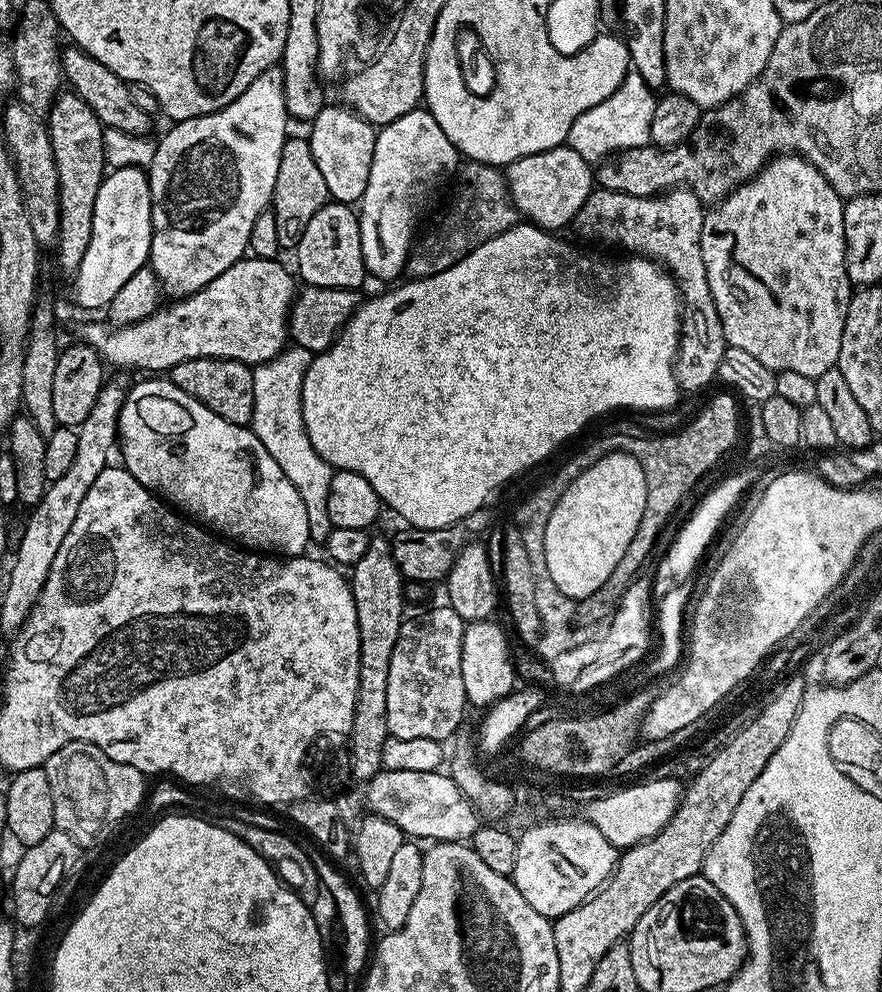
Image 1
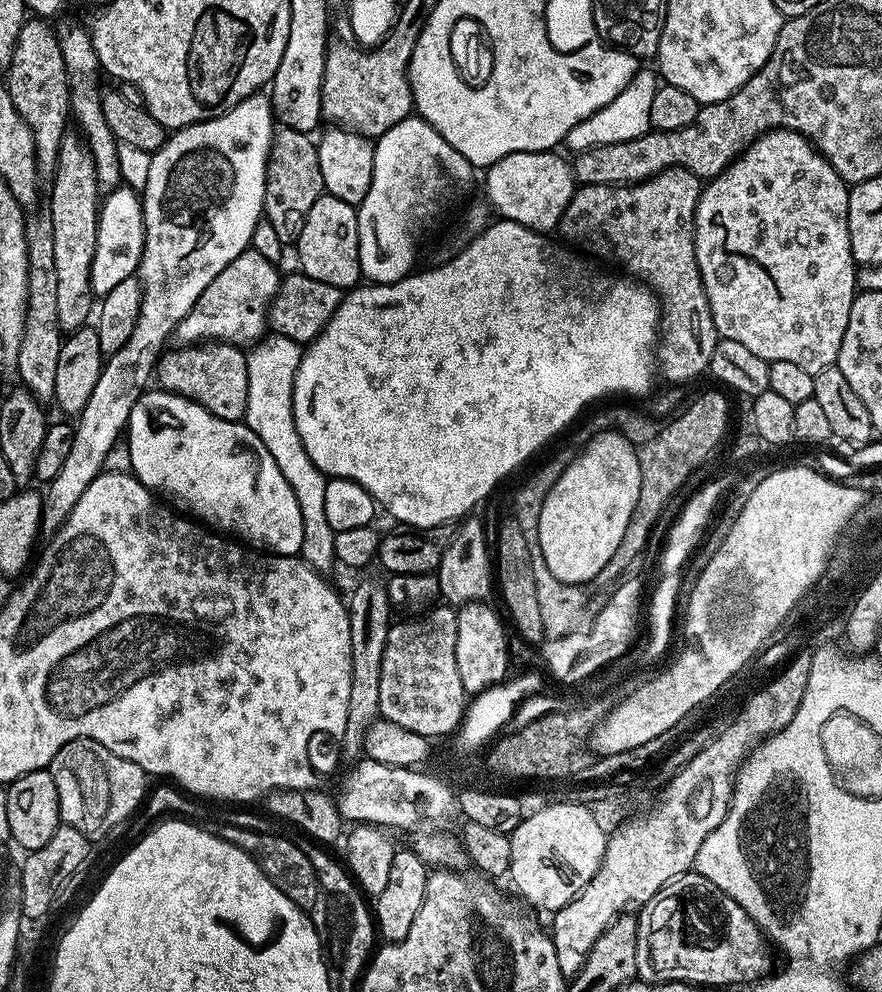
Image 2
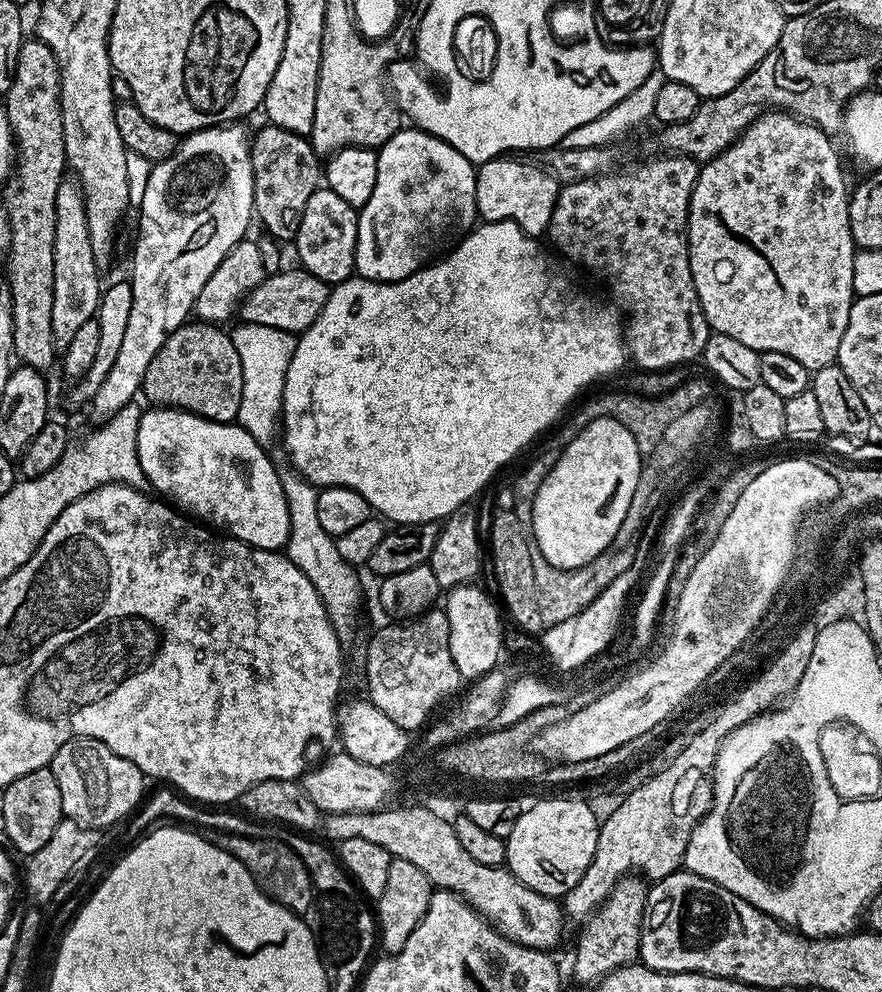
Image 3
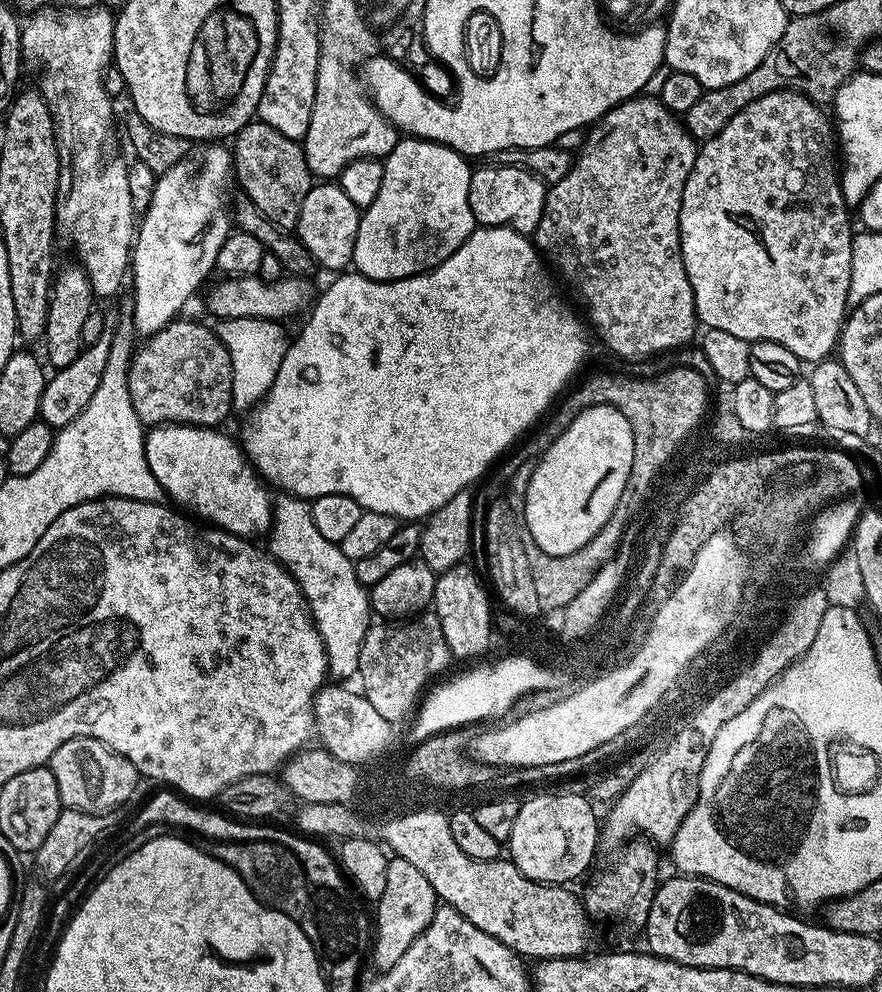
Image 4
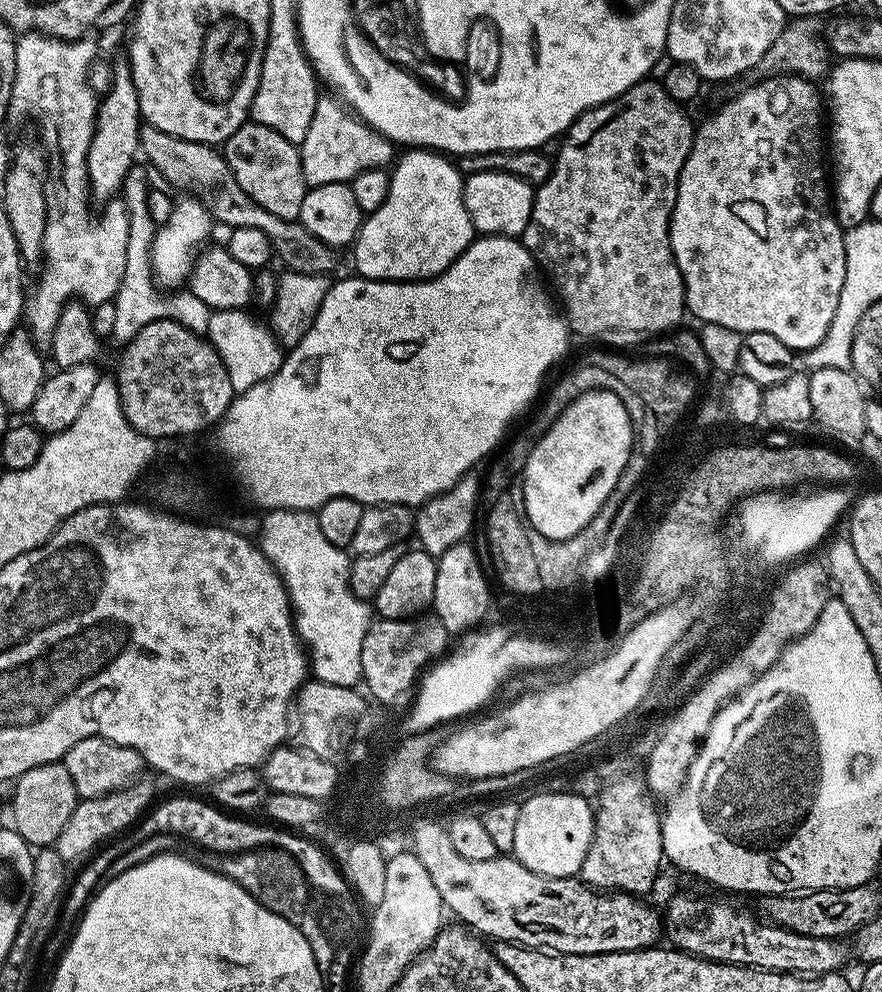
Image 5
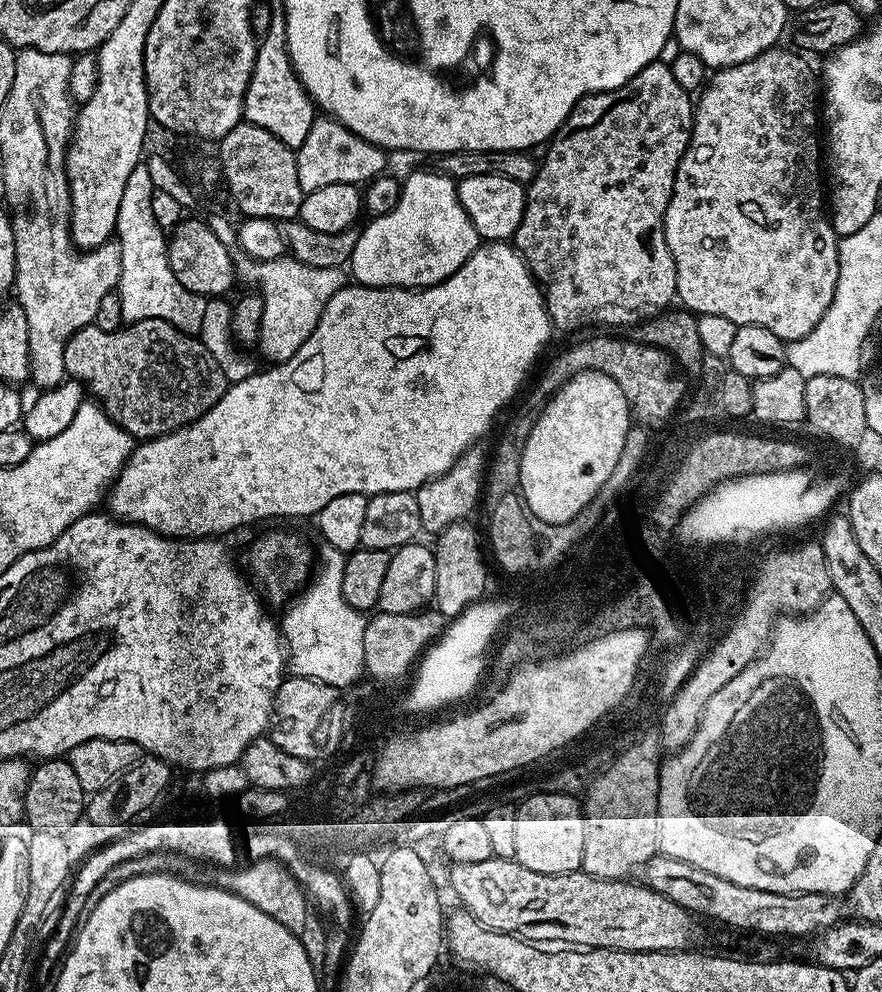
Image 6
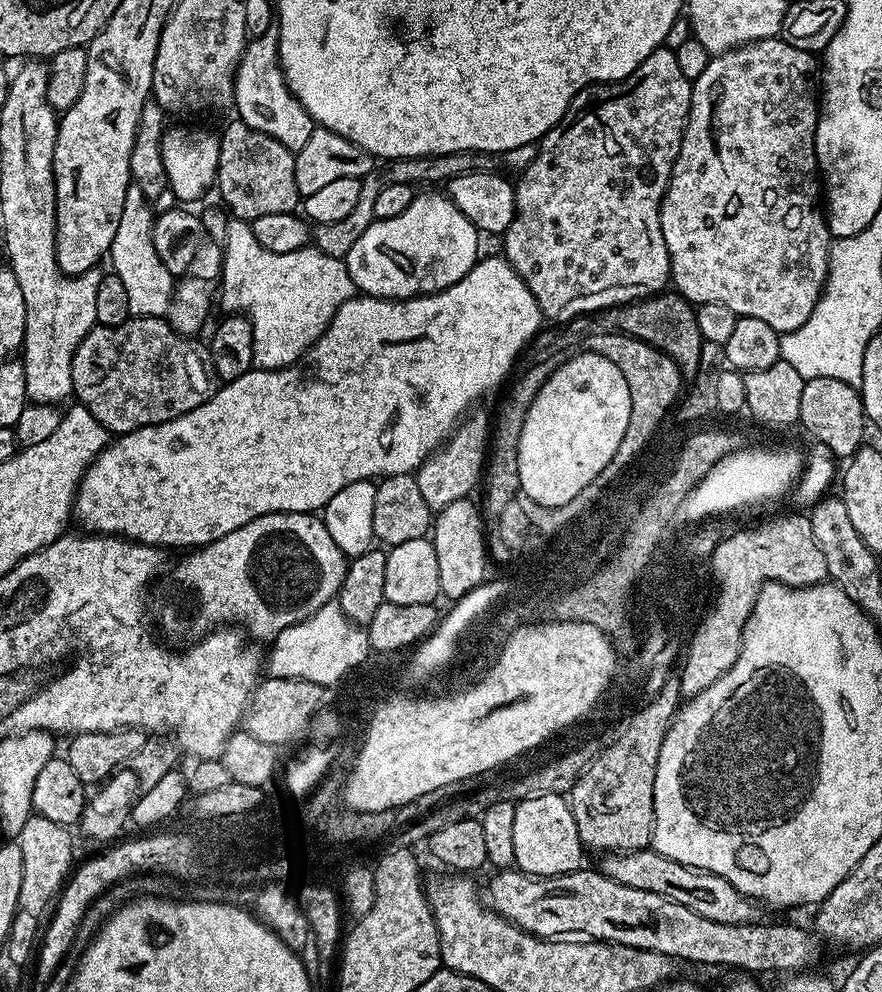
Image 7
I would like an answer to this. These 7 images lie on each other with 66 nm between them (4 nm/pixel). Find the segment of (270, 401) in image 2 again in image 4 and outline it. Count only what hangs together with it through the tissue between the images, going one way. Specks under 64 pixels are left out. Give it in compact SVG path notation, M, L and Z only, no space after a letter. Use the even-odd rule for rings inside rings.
M230 318L221 320L214 331L226 346L232 362L232 402L235 411L247 413L260 403L270 390L282 358L288 353L290 335L283 323L262 318ZM249 407L249 408L248 408ZM248 408L248 409L247 409ZM284 494L275 501L274 527L267 540L267 551L287 568L308 601L312 619L328 651L329 673L333 677L355 677L360 671L358 658L362 654L362 642L366 630L374 623L374 613L369 589L358 582L354 561L342 554L339 543L327 541L321 535L314 524L311 503L299 496Z

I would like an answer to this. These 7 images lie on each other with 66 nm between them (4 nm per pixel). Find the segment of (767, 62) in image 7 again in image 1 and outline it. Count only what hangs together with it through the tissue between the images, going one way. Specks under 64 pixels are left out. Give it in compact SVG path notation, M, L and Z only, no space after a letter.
M777 154L746 184L739 184L729 196L704 213L702 222L702 262L706 262L706 278L710 282L710 294L714 294L714 306L718 306L718 318L722 322L724 338L729 348L746 350L746 354L758 358L762 366L771 372L795 370L813 378L826 374L826 370L837 367L836 359L842 346L842 334L846 326L848 304L854 295L852 279L846 270L846 242L844 241L845 197L836 193L837 189L818 169L795 154Z

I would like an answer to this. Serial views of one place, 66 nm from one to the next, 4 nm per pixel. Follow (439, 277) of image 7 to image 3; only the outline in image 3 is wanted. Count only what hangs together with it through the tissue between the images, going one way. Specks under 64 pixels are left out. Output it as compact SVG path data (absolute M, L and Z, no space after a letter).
M415 126L401 127L400 131L394 134L394 138L390 138L390 142L386 142L378 149L378 182L374 182L374 194L370 194L370 202L366 202L366 206L359 209L358 212L356 221L358 226L358 234L356 235L356 272L365 280L378 280L385 284L406 278L410 274L420 271L433 258L439 257L457 239L456 228L460 231L460 234L467 234L472 231L477 220L476 168L472 161L467 160L458 150L454 150L454 146L450 146L444 140L439 140L437 136L431 136L429 132L422 132Z

